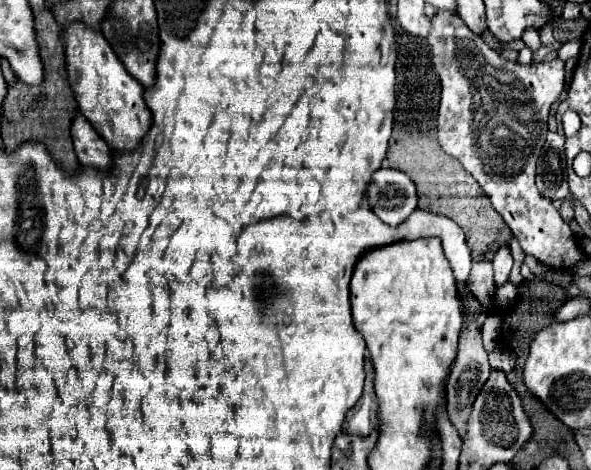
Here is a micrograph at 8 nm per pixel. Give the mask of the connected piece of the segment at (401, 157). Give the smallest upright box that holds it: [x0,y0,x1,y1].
[387,30,511,260]

